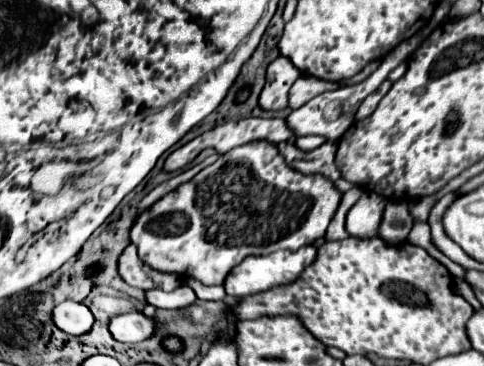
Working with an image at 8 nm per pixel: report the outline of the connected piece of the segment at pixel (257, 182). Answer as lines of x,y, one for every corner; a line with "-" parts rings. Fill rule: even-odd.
253,141
221,155
213,165
199,171
191,181
167,193
153,207
145,209
131,227
131,241
139,249
139,257
151,267
175,273
179,277
195,277
205,285
223,285
233,265
249,255
269,255
279,249
299,249
313,245
327,231
333,213
341,201
341,191
323,175
303,175
283,161
275,143

